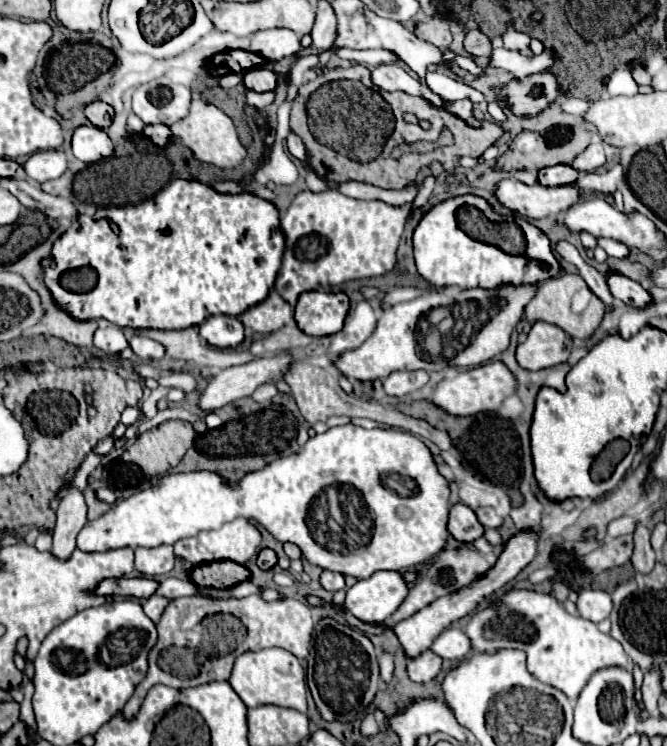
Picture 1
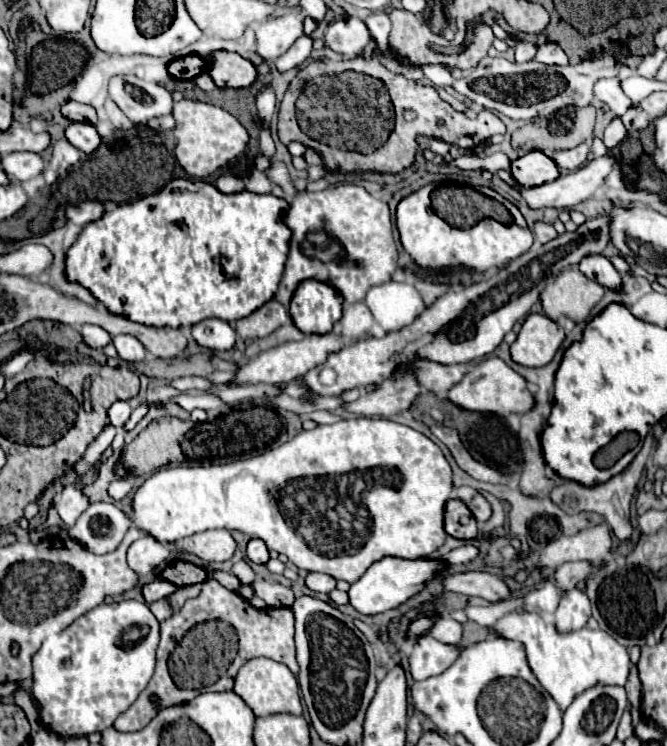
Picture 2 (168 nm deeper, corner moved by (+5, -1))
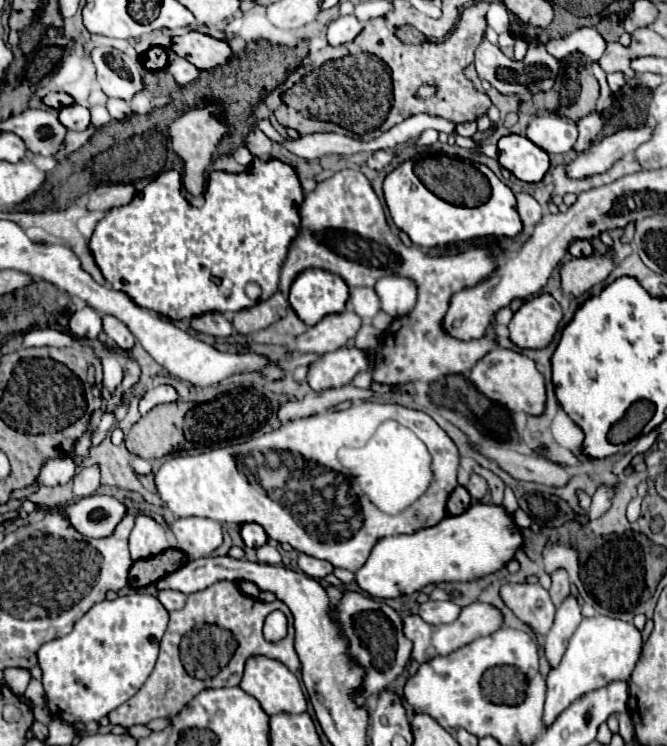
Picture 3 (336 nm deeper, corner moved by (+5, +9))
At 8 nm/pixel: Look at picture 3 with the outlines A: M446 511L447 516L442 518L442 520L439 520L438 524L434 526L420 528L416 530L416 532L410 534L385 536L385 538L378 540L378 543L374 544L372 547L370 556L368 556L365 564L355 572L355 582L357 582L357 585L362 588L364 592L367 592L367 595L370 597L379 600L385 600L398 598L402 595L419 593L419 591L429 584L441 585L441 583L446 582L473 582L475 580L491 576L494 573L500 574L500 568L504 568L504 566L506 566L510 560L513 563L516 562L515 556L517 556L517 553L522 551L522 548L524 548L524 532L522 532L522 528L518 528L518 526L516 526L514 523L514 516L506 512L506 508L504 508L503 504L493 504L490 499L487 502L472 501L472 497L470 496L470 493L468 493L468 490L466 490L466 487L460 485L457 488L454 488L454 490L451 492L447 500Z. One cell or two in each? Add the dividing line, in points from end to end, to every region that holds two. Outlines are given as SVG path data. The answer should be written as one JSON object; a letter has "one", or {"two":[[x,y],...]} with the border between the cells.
{"A":{"two":[[473,501],[464,511],[455,515],[447,515]]}}

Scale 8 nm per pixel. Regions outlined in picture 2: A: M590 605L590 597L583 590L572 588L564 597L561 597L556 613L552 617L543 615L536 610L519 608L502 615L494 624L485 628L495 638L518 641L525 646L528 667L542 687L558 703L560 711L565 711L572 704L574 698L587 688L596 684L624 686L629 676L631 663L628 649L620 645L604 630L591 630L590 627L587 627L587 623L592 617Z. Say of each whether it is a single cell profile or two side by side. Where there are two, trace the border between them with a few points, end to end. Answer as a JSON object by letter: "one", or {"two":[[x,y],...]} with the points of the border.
{"A":{"two":[[551,617],[556,628],[562,632],[586,627]]}}

